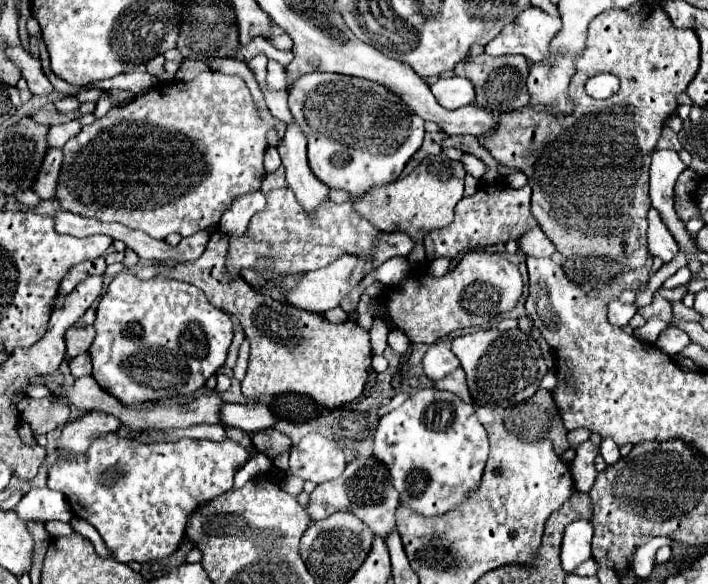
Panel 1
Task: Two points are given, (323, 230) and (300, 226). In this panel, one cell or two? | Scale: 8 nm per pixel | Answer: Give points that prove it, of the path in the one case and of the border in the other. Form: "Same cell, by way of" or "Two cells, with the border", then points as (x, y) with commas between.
Same cell, by way of (322, 231)

